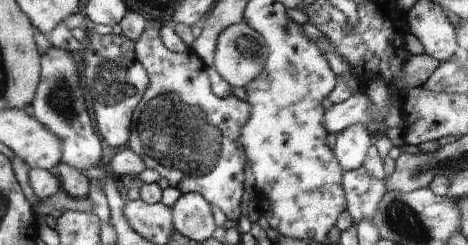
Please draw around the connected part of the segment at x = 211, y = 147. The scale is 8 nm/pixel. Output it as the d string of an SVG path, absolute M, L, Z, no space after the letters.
M150 23L146 33L135 41L136 59L149 74L149 87L144 91L140 103L134 109L130 126L129 146L142 161L146 168L158 171L162 179L169 185L178 187L183 193L199 193L205 196L214 207L222 209L229 224L240 217L240 199L244 195L244 149L240 145L242 127L250 119L250 103L236 96L218 99L210 91L210 79L206 73L204 60L192 49L178 53L170 51L162 43L161 27L163 23Z

